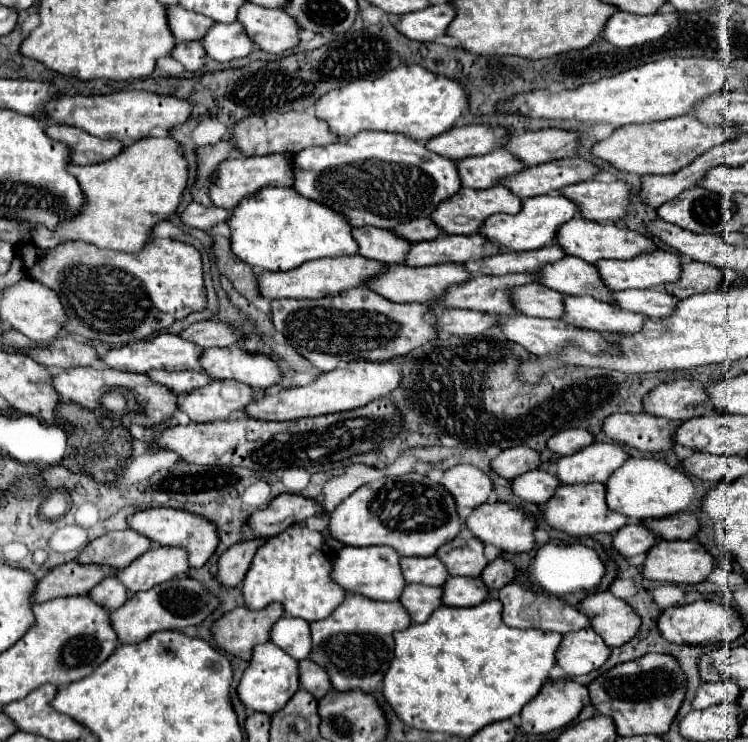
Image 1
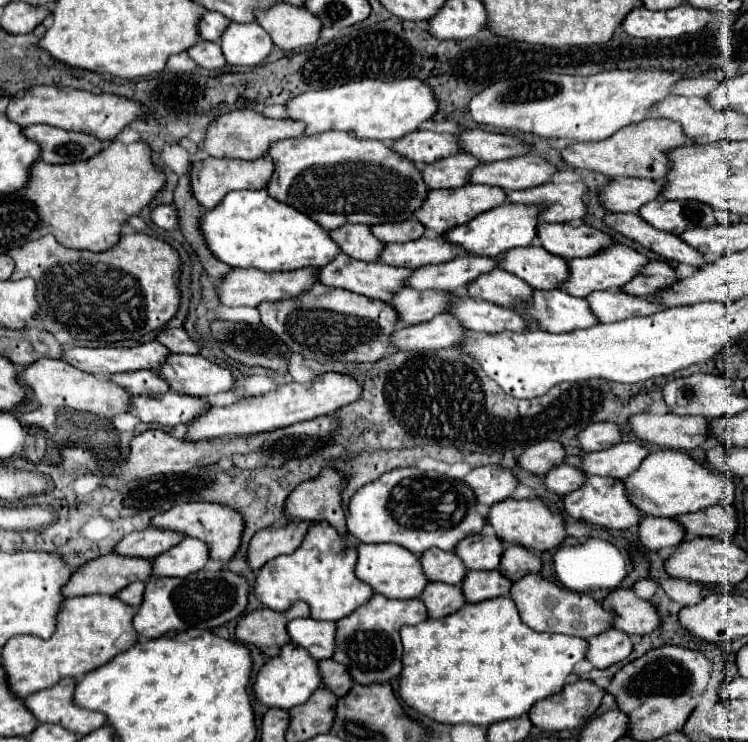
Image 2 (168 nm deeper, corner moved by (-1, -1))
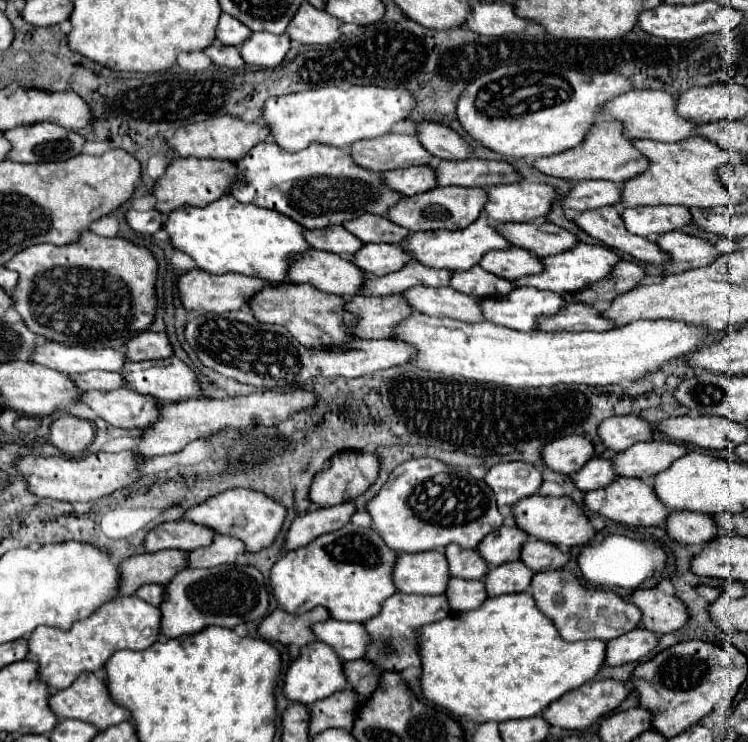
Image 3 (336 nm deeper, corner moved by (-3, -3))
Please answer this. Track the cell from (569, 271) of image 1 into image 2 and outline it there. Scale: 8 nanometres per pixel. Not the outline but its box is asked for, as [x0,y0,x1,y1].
[497,246,569,290]

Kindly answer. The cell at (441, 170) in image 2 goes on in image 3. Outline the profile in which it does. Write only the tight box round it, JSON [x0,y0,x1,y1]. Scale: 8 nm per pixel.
[383,166,437,196]

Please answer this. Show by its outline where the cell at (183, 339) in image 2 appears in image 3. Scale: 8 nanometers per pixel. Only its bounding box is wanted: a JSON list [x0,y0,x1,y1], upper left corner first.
[125,332,173,362]

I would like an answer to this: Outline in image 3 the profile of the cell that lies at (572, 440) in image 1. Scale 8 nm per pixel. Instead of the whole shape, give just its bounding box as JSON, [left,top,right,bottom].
[597,416,653,452]

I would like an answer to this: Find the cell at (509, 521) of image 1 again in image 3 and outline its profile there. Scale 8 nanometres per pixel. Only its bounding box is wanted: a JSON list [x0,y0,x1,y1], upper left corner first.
[511,494,595,550]

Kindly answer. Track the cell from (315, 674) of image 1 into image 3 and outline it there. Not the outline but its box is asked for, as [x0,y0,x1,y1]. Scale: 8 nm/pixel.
[343,660,379,700]

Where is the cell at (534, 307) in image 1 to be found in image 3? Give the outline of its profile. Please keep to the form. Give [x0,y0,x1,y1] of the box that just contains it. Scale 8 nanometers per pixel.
[451,266,515,300]

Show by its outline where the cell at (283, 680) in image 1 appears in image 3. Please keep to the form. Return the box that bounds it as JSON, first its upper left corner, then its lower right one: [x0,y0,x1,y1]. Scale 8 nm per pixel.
[283,642,347,706]

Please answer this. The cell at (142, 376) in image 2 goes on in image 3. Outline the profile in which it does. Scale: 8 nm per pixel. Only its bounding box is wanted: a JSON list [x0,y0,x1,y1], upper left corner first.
[71,370,125,392]

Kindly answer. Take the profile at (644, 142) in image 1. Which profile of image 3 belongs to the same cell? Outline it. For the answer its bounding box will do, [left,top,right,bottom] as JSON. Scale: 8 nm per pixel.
[533,120,649,184]

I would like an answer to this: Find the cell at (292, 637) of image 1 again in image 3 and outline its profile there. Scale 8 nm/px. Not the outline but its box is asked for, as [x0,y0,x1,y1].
[311,620,367,660]

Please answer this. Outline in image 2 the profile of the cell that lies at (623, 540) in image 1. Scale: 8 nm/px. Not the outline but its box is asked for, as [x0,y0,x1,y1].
[639,516,687,550]

